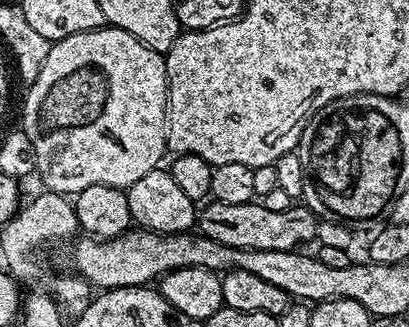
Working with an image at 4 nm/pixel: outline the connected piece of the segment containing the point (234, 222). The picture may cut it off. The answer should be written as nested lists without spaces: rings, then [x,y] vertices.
[[[209,202],[199,212],[200,235],[239,250],[297,250],[317,236],[319,218],[304,206],[267,210],[259,202],[227,206]]]

